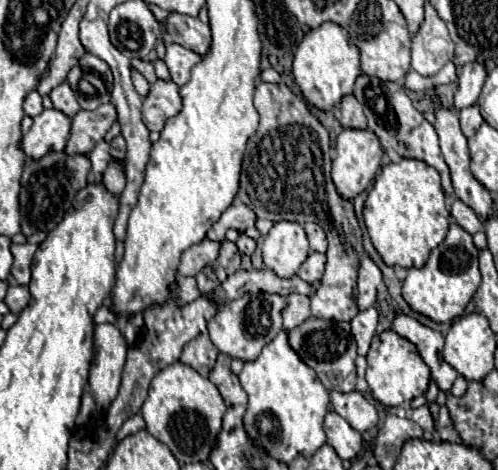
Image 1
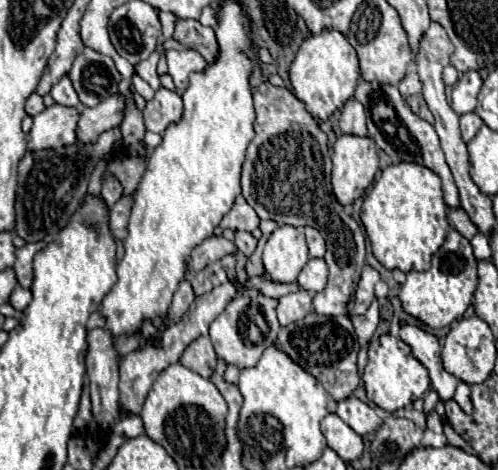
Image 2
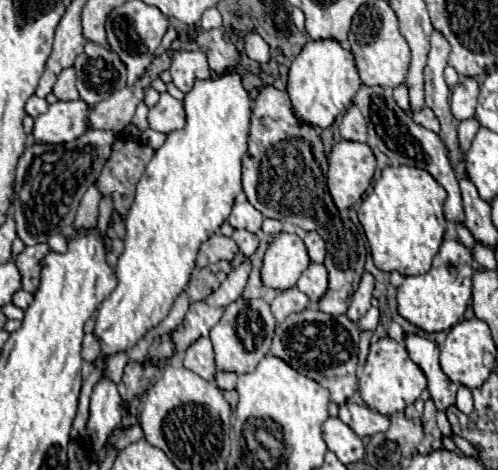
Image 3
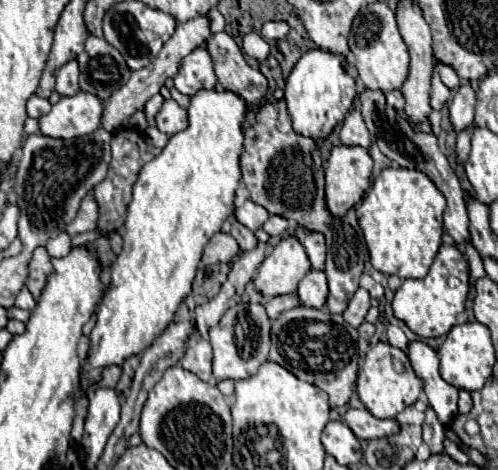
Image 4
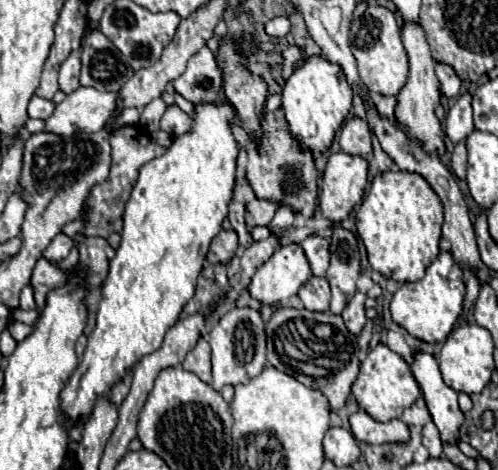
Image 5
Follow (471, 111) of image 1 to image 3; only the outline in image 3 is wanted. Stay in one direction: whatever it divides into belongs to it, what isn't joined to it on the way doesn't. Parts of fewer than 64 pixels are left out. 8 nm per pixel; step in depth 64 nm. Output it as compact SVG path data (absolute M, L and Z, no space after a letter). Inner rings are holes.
M468 118L468 120L460 122L460 126L458 126L458 138L460 138L460 146L462 146L464 152L470 148L470 142L476 136L478 128L480 128L480 124L478 124L476 118Z

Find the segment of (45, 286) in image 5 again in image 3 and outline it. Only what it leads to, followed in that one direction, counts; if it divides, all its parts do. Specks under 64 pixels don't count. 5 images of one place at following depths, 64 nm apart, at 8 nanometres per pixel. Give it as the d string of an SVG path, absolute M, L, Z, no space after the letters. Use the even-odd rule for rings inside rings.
M36 244L36 246L26 246L16 256L16 266L20 270L24 290L36 292L40 284L40 260L46 256L46 252L48 252L46 244Z

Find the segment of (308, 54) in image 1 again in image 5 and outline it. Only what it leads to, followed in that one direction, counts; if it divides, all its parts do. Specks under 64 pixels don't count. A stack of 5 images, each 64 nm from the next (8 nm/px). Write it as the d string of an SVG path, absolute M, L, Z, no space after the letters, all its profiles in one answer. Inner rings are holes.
M310 56L292 72L282 90L282 108L292 136L300 142L302 148L312 152L326 152L332 144L336 130L346 120L352 108L354 90L346 82L342 68L324 56Z

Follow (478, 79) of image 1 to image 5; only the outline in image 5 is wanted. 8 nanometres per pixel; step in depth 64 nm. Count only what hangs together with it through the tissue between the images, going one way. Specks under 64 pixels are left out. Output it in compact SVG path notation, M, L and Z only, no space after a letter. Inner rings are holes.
M470 92L460 94L452 106L448 108L448 116L446 116L446 128L448 128L448 138L456 144L460 140L464 140L472 130L474 130L474 122L472 122L472 96Z

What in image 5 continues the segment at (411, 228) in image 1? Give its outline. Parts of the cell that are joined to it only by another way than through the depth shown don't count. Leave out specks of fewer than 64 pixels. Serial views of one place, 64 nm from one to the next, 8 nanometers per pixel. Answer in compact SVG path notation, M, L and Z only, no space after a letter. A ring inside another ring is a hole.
M388 170L376 176L356 212L356 228L366 246L370 266L400 284L420 280L440 252L436 242L442 236L442 214L438 194L420 174Z

